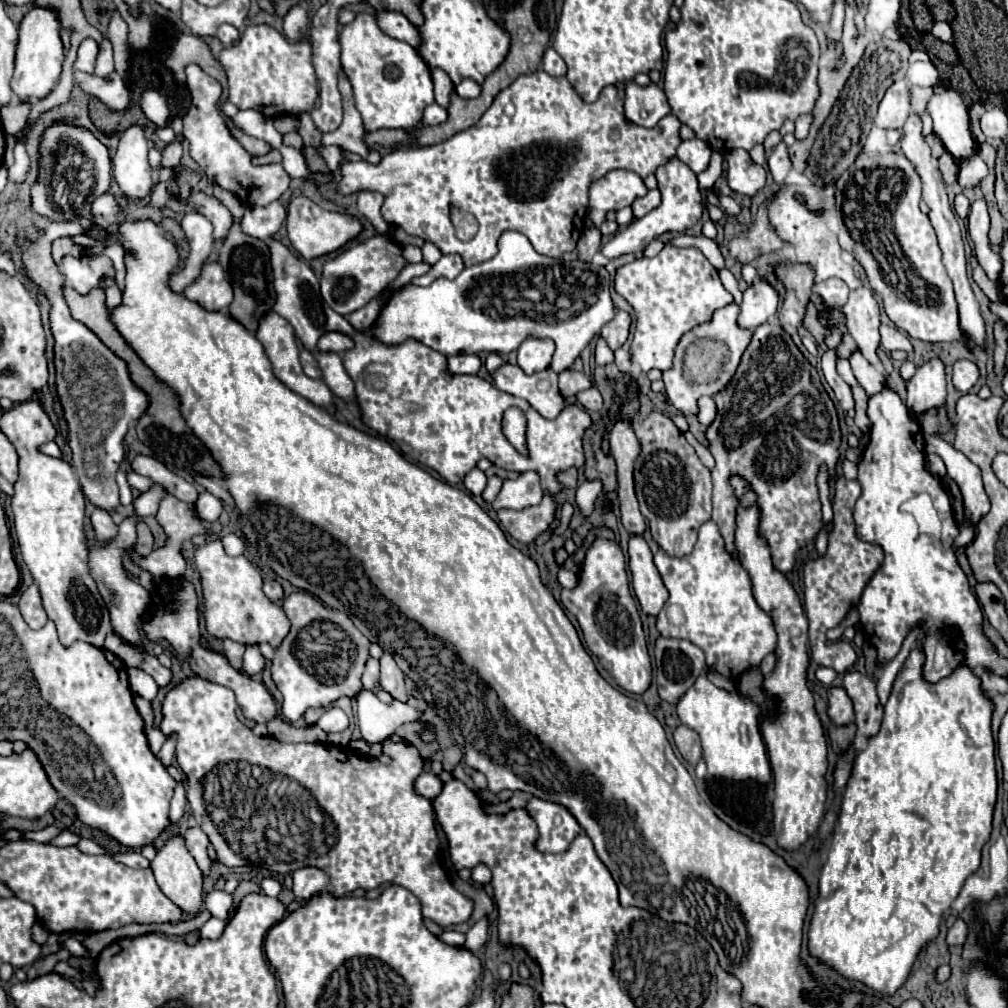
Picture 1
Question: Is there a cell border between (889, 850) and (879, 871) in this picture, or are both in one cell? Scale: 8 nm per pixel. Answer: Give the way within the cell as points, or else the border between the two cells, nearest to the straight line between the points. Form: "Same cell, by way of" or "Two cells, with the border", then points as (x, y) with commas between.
Same cell, by way of (876, 867)

